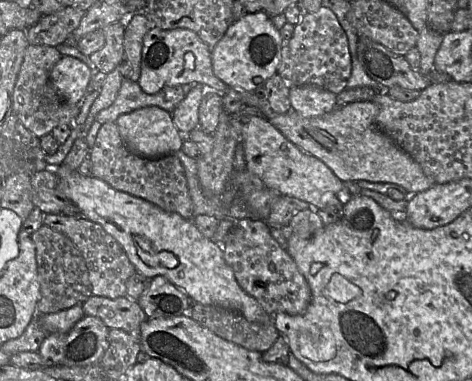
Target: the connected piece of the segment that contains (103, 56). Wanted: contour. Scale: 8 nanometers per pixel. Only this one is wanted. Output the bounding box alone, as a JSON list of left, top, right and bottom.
[89,21,125,74]

